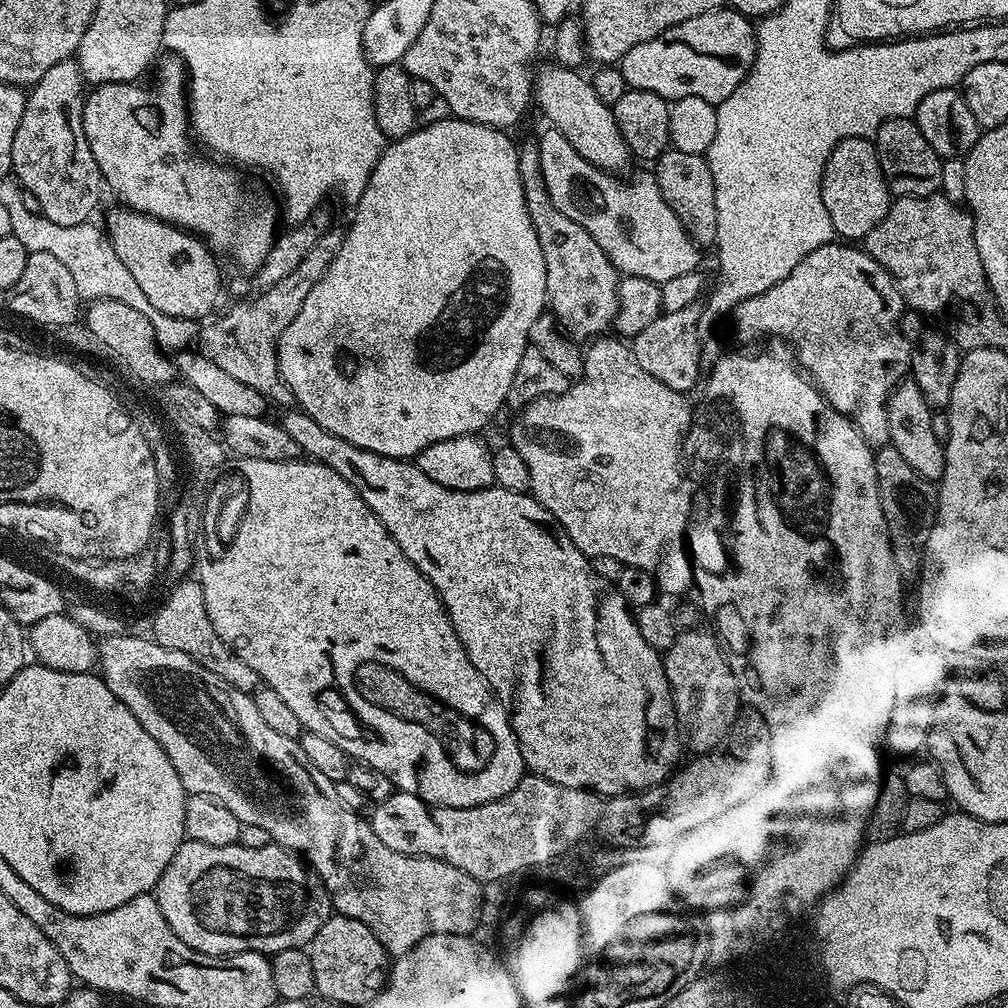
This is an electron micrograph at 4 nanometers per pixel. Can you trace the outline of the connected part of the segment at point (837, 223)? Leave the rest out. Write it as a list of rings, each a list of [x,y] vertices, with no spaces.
[[[851,136],[834,146],[822,174],[822,202],[830,210],[833,233],[848,242],[860,242],[886,218],[890,193],[878,162],[876,145],[863,136]]]

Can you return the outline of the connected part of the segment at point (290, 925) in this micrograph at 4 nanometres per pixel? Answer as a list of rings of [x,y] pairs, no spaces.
[[[185,839],[170,858],[170,866],[162,870],[154,895],[162,918],[170,922],[170,930],[194,950],[211,956],[233,956],[239,952],[275,954],[291,948],[304,948],[312,943],[314,934],[333,915],[332,897],[316,873],[306,867],[297,853],[278,844],[251,848],[239,842],[230,846],[206,846],[206,842]]]

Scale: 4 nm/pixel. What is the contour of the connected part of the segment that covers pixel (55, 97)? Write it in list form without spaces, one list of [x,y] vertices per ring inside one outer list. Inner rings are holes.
[[[75,59],[58,62],[58,66],[50,66],[36,84],[31,85],[24,101],[22,122],[18,122],[18,134],[14,134],[14,150],[12,151],[12,172],[24,191],[47,198],[47,196],[96,196],[105,191],[104,177],[98,170],[98,162],[94,162],[94,154],[86,142],[86,134],[82,126],[86,81],[80,73]]]

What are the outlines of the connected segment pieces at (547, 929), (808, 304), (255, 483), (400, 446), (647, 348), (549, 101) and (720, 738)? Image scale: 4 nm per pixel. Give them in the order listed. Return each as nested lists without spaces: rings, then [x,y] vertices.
[[[540,910],[531,917],[527,922],[527,928],[524,931],[524,934],[520,940],[519,947],[516,948],[514,952],[514,957],[516,957],[516,984],[520,987],[520,992],[525,996],[525,1001],[542,1002],[543,1000],[550,998],[558,998],[559,996],[565,995],[568,992],[567,988],[571,986],[572,979],[576,976],[576,971],[580,968],[580,940],[582,944],[582,936],[580,932],[574,931],[573,928],[568,926],[568,923],[559,916],[555,910]]]
[[[833,242],[806,254],[806,258],[802,258],[802,262],[798,262],[798,266],[794,266],[794,270],[790,270],[790,274],[786,274],[786,278],[782,282],[770,286],[770,290],[741,301],[734,309],[734,317],[736,316],[737,330],[744,336],[781,336],[786,343],[793,344],[796,347],[795,363],[803,369],[808,379],[824,395],[825,402],[834,410],[838,410],[848,417],[852,421],[852,425],[860,431],[866,443],[874,450],[879,450],[888,444],[888,435],[890,434],[888,395],[892,392],[894,381],[897,379],[896,372],[907,373],[912,362],[912,345],[909,344],[900,329],[900,317],[904,315],[905,311],[906,305],[900,296],[894,278],[869,252],[865,252],[863,247],[853,246],[848,242]]]
[[[256,458],[256,464],[244,464],[244,472],[248,472],[248,480],[252,480],[252,508],[248,508],[248,520],[244,520],[244,528],[240,528],[240,536],[236,536],[236,544],[232,544],[232,556],[228,556],[228,560],[224,560],[224,564],[216,564],[216,568],[212,568],[212,572],[208,572],[208,576],[199,580],[202,594],[206,598],[206,614],[210,614],[210,622],[214,622],[214,630],[218,630],[218,638],[222,638],[222,642],[226,642],[226,646],[230,646],[230,650],[234,650],[234,654],[238,654],[238,658],[242,658],[242,662],[246,662],[246,666],[250,666],[250,670],[254,670],[254,674],[258,674],[267,687],[273,688],[282,697],[282,702],[286,702],[286,706],[290,706],[290,710],[294,710],[294,714],[298,714],[301,725],[307,731],[322,734],[322,738],[330,738],[330,742],[334,742],[334,746],[338,746],[353,761],[374,766],[374,770],[382,770],[382,774],[386,774],[386,778],[390,778],[399,791],[414,794],[427,804],[437,808],[482,806],[486,802],[494,802],[498,798],[510,794],[510,790],[514,790],[514,786],[518,786],[518,782],[526,774],[526,769],[522,750],[518,746],[516,735],[512,729],[512,721],[508,718],[508,709],[497,700],[495,692],[489,688],[487,682],[482,678],[482,674],[478,674],[474,662],[470,662],[470,658],[450,622],[448,612],[444,609],[443,602],[440,601],[436,587],[416,569],[414,562],[410,562],[410,558],[406,558],[406,554],[402,554],[398,542],[394,542],[394,538],[388,533],[386,526],[382,526],[382,522],[374,514],[374,510],[370,510],[370,506],[366,506],[366,502],[362,502],[358,490],[354,490],[354,486],[350,486],[350,482],[346,482],[346,478],[342,478],[342,474],[330,470],[330,466],[307,458],[279,460],[278,462],[266,462],[262,458]]]
[[[447,119],[436,120],[433,124],[426,125],[425,128],[424,125],[417,127],[416,131],[411,132],[408,136],[403,136],[400,140],[391,141],[385,147],[384,153],[378,158],[378,162],[370,174],[370,182],[366,186],[362,198],[354,206],[353,212],[356,213],[352,216],[352,225],[347,225],[342,250],[338,250],[338,254],[334,254],[334,262],[330,262],[326,274],[322,274],[318,286],[314,286],[314,290],[310,290],[310,294],[306,294],[306,302],[302,302],[302,310],[298,310],[298,318],[294,318],[294,322],[290,322],[290,326],[286,326],[286,330],[276,342],[276,361],[280,367],[280,377],[294,394],[300,411],[310,414],[310,418],[314,418],[314,422],[318,422],[318,426],[322,426],[322,430],[336,434],[338,438],[344,438],[346,442],[352,442],[354,446],[358,446],[362,450],[370,450],[374,454],[382,454],[386,458],[394,458],[395,460],[415,458],[426,446],[434,446],[434,442],[442,442],[446,438],[458,438],[459,436],[479,433],[481,431],[479,428],[486,427],[499,414],[500,407],[502,409],[505,407],[510,382],[514,382],[514,370],[518,370],[518,362],[522,362],[522,354],[530,346],[528,338],[530,326],[534,326],[536,319],[546,311],[548,299],[546,258],[542,258],[542,246],[538,246],[538,234],[534,234],[534,222],[530,222],[530,210],[526,210],[526,194],[522,194],[522,178],[518,170],[520,153],[517,145],[515,143],[512,145],[507,131],[469,120]]]
[[[699,303],[686,306],[682,310],[673,312],[664,312],[642,334],[631,337],[630,347],[638,366],[646,370],[662,386],[670,386],[670,390],[678,390],[685,394],[691,393],[691,388],[696,383],[701,383],[702,372],[700,376],[700,335],[702,329],[700,326],[700,317],[702,308]]]
[[[555,62],[544,64],[541,68],[539,65],[534,72],[535,107],[540,107],[541,114],[548,119],[547,123],[558,129],[562,138],[566,138],[566,142],[570,142],[570,146],[574,146],[574,150],[578,150],[578,154],[582,154],[582,158],[586,158],[586,162],[598,166],[604,172],[619,173],[621,171],[619,168],[626,167],[628,160],[630,161],[630,153],[622,138],[622,130],[618,130],[618,122],[614,122],[614,114],[609,104],[602,102],[602,98],[598,98],[598,94],[594,94],[591,79],[587,75],[579,76],[580,74],[577,69]]]
[[[681,631],[662,656],[664,673],[672,687],[676,726],[687,751],[689,748],[692,754],[717,751],[725,743],[730,726],[742,707],[740,688],[719,639],[711,631],[700,631]]]

